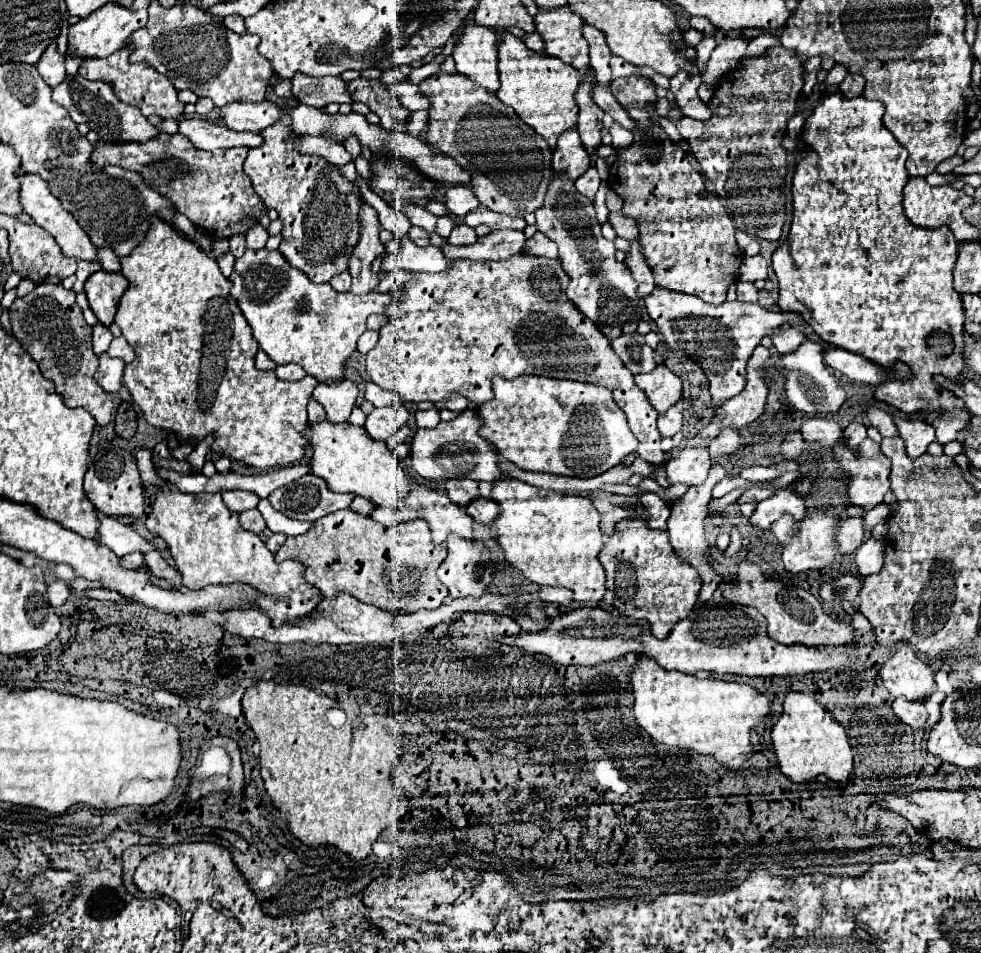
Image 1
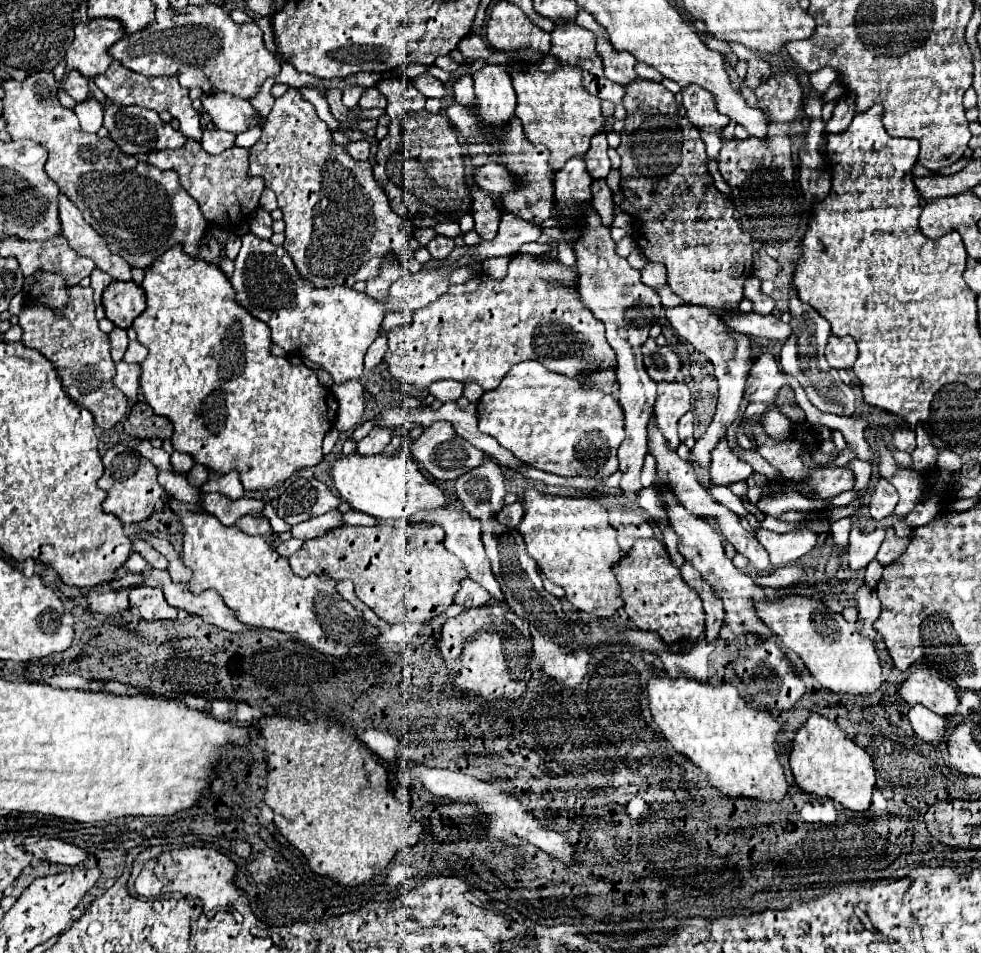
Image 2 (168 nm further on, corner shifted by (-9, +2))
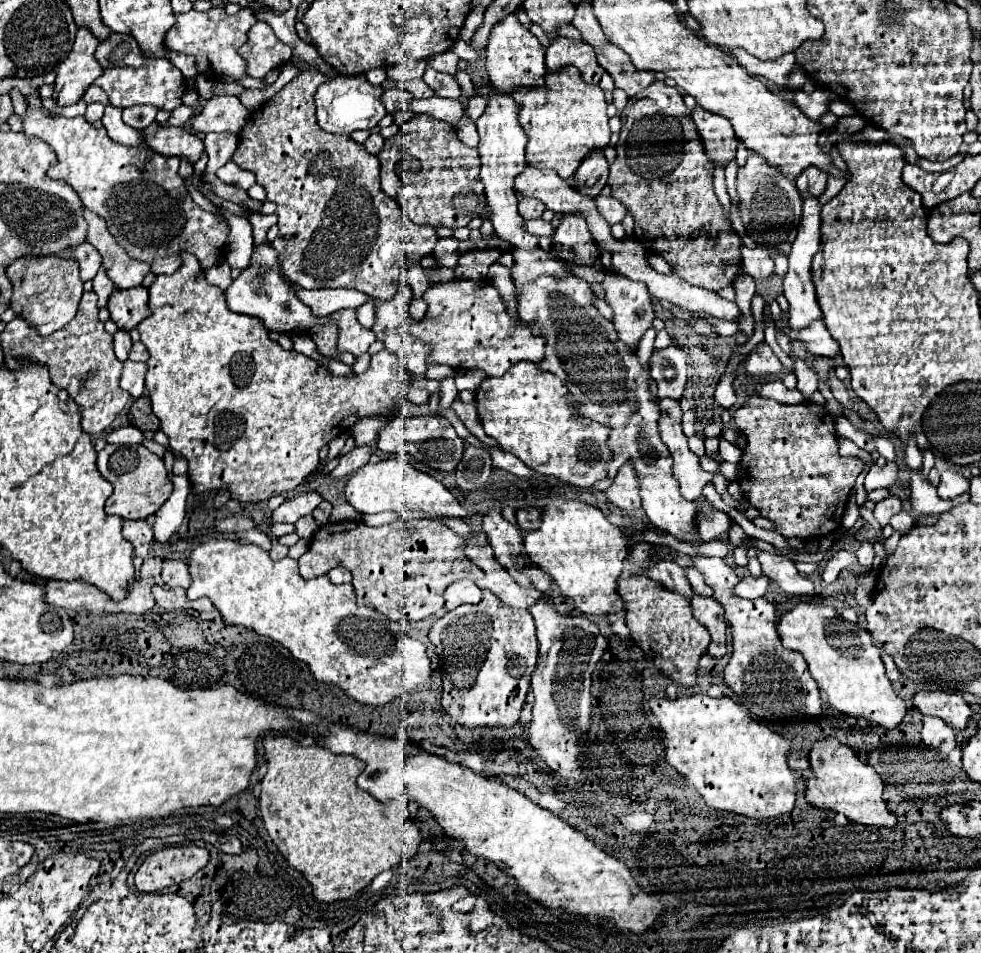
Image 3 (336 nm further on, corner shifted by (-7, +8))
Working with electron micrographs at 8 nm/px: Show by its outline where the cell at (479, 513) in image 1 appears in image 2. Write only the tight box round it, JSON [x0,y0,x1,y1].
[498,501,524,529]

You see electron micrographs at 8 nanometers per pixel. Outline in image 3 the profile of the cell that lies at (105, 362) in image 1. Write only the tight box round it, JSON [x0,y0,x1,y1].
[120,359,146,399]

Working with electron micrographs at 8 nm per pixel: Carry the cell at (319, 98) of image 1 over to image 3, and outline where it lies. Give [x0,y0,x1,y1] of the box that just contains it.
[384,87,412,113]

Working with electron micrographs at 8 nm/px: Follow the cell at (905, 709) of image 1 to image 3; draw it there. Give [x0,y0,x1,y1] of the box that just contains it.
[920,715,956,753]

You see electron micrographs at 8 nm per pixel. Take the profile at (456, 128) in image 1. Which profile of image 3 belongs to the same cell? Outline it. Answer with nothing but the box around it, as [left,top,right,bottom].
[518,197,546,219]

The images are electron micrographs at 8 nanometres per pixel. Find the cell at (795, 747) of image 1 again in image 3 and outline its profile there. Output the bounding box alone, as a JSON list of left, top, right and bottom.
[806,737,896,827]

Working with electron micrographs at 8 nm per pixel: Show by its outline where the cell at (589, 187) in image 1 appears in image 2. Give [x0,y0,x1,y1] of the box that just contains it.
[592,181,614,227]

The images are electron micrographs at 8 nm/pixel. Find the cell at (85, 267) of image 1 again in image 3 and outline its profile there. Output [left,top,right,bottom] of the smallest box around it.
[92,269,114,307]

